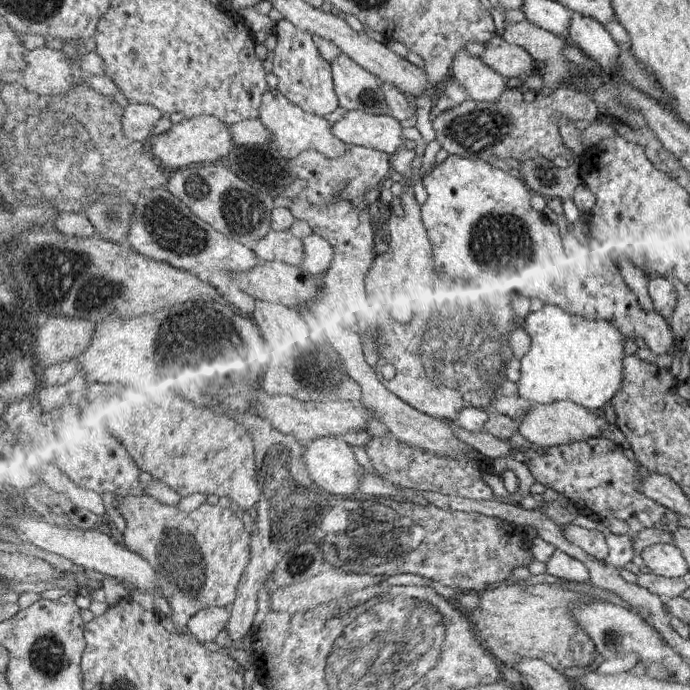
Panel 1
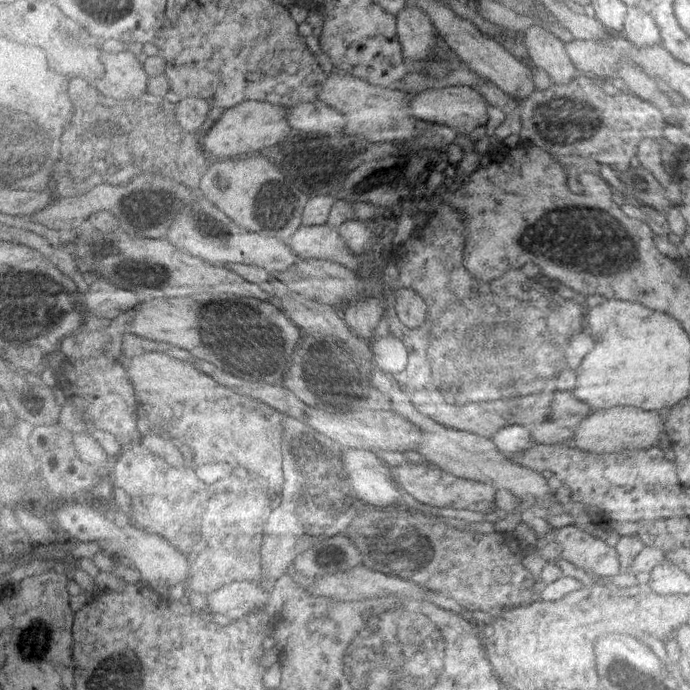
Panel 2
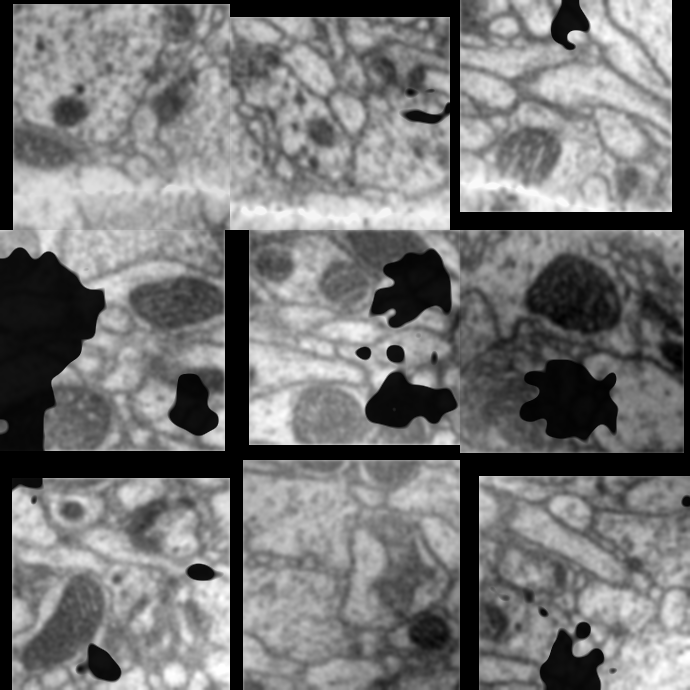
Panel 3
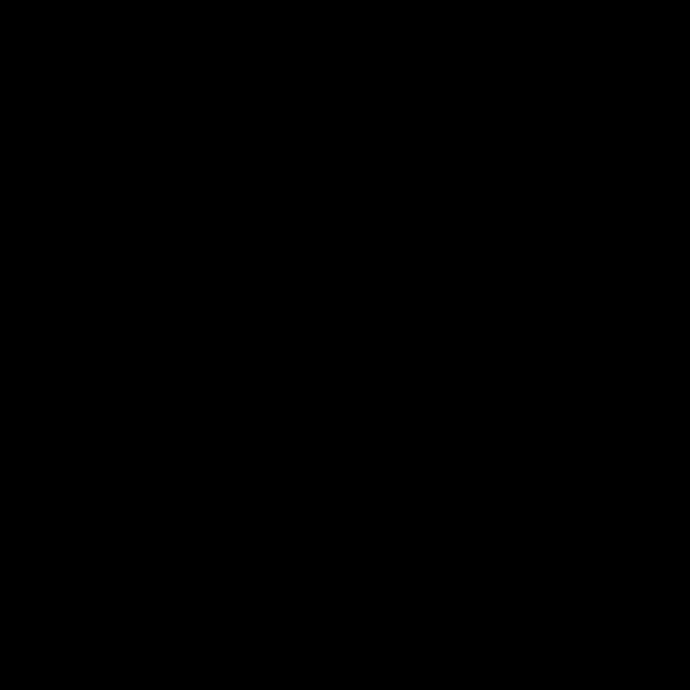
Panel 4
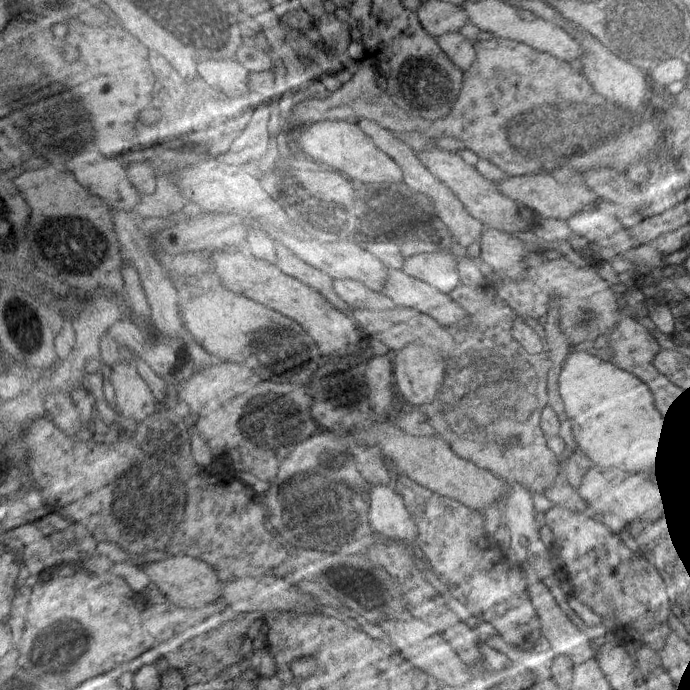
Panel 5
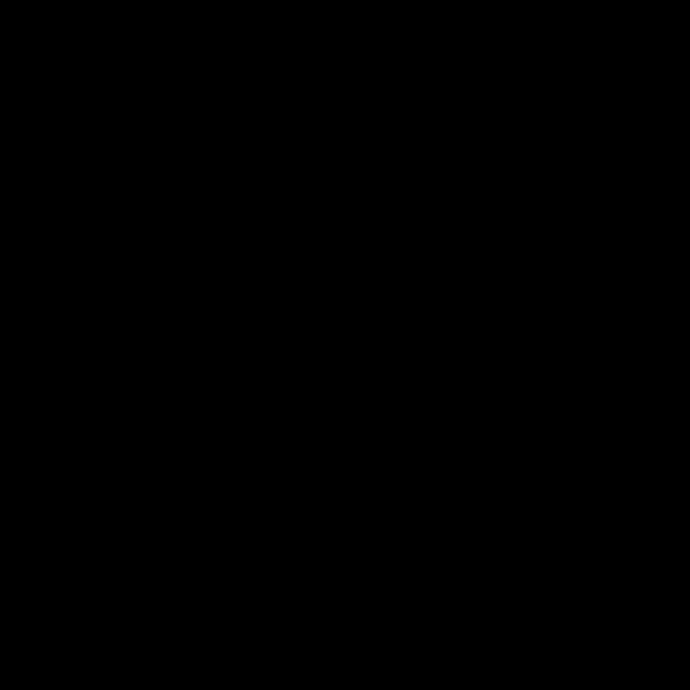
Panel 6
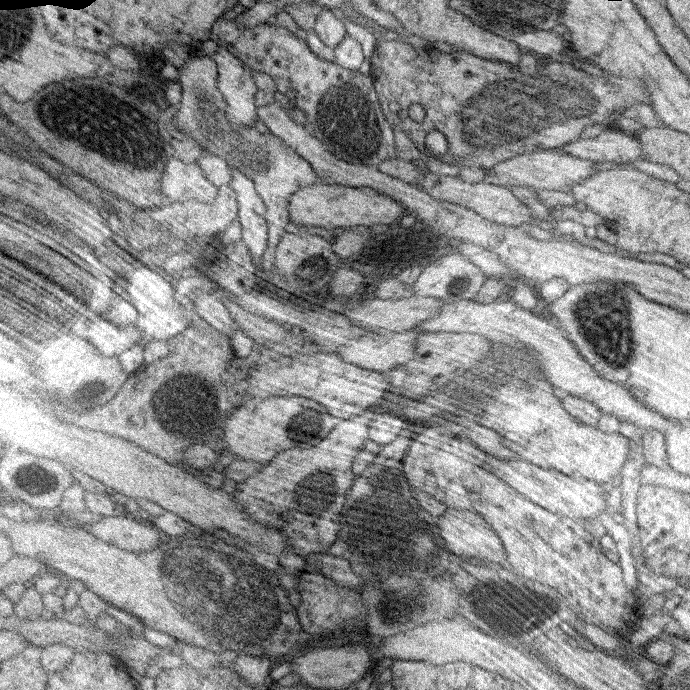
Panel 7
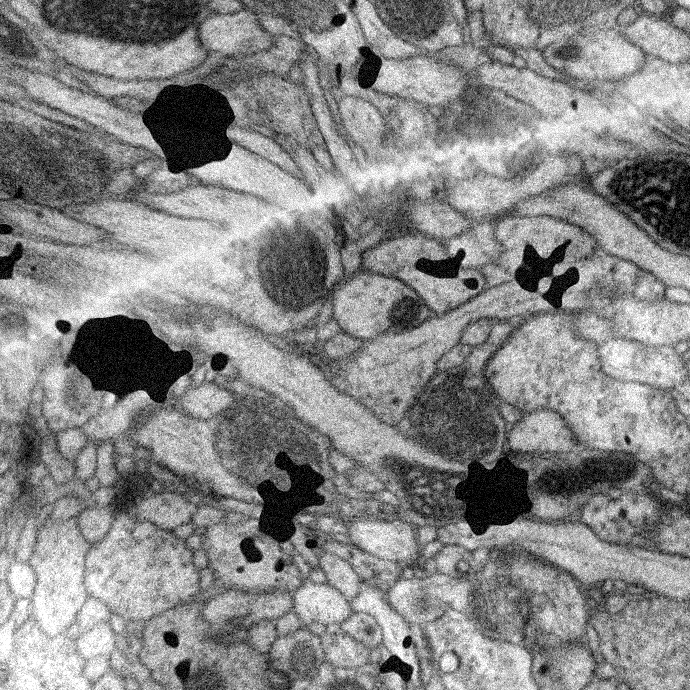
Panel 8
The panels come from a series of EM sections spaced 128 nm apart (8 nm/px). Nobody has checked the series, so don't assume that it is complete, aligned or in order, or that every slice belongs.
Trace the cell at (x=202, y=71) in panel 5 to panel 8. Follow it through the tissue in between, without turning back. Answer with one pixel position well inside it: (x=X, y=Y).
(x=238, y=34)

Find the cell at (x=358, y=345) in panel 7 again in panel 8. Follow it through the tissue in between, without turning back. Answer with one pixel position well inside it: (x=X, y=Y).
(x=476, y=248)

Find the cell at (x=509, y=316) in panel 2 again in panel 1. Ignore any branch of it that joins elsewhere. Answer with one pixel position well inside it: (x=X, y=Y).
(x=457, y=355)

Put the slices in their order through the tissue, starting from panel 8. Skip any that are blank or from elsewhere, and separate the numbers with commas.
8, 7, 5, 3, 2, 1

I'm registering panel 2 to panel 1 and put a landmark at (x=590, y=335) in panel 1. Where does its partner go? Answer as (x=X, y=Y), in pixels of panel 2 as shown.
(x=650, y=337)

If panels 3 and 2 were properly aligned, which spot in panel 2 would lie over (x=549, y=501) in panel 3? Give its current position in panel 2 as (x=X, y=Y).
(x=508, y=439)

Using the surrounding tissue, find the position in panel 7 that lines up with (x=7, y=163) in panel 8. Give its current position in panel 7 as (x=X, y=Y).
(x=9, y=292)

